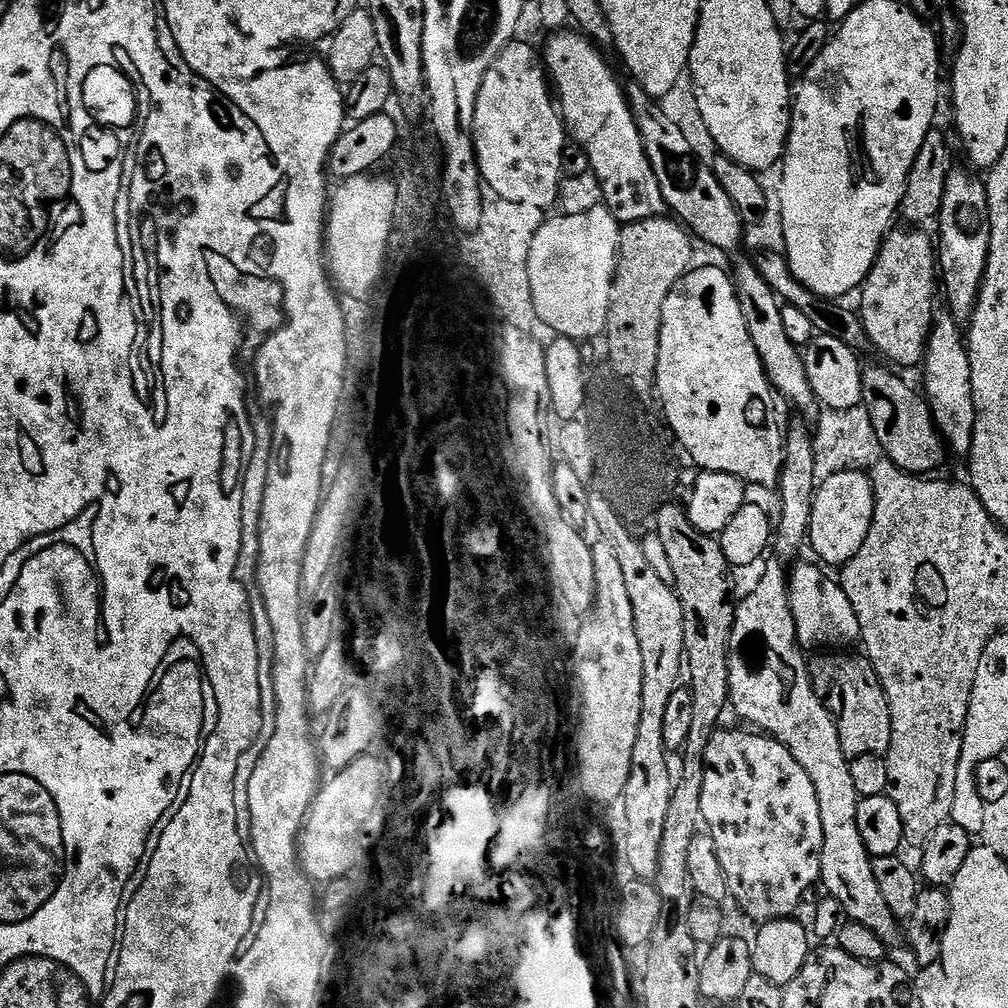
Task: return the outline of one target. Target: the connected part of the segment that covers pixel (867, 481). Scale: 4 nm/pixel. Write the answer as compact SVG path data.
M855 470L825 475L819 481L812 498L812 517L808 520L807 539L812 548L828 564L849 564L862 550L870 534L872 519L876 513L876 490L867 471Z

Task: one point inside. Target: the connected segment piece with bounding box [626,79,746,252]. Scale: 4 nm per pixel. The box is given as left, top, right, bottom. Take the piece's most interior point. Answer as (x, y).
(693, 195)

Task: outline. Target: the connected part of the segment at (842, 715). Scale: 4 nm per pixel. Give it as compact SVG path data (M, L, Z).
M820 654L810 664L812 682L826 703L840 731L842 750L849 758L857 756L880 756L892 746L892 711L888 696L880 681L880 675L872 666L872 661L860 656L836 656L840 654Z

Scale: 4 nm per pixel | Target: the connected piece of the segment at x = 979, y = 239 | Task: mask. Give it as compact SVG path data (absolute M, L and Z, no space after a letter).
M971 171L952 172L942 184L944 197L940 207L940 244L938 242L938 272L948 291L948 300L958 315L971 317L980 294L980 281L988 265L992 223L988 217L988 190Z

